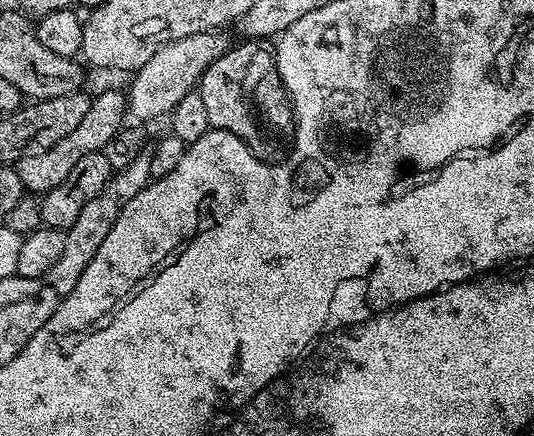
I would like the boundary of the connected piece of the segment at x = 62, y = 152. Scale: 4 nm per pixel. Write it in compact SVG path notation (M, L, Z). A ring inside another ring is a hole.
M107 89L104 93L94 94L91 97L89 111L85 111L81 123L77 123L75 130L69 131L65 139L53 143L53 147L25 155L18 161L17 168L24 190L31 195L42 195L53 191L53 187L57 187L57 183L62 183L65 175L73 171L73 167L84 155L93 155L103 151L109 139L113 139L113 135L117 135L117 131L124 128L127 116L127 98L122 92Z

